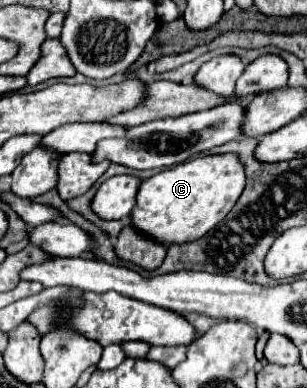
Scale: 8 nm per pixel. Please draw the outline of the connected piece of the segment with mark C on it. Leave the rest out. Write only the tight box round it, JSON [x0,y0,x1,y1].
[130,153,246,243]

